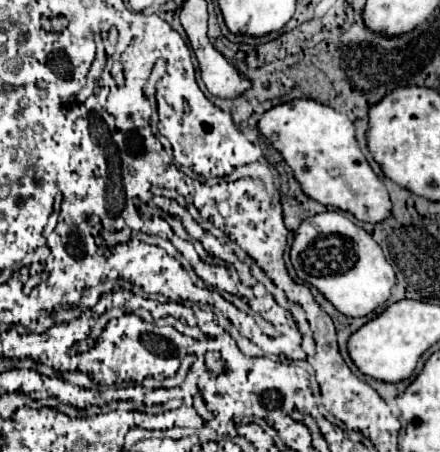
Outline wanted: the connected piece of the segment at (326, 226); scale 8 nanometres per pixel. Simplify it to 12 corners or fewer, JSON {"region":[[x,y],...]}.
{"region":[[339,212],[295,232],[289,258],[345,316],[387,302],[395,272]]}

